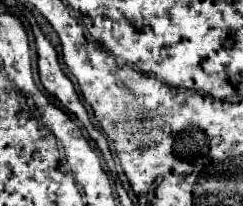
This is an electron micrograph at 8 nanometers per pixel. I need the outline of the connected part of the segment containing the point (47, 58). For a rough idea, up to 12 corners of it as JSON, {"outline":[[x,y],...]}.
{"outline":[[37,25],[32,26],[43,87],[95,139],[109,147],[99,133],[73,83],[59,65],[59,55]]}

